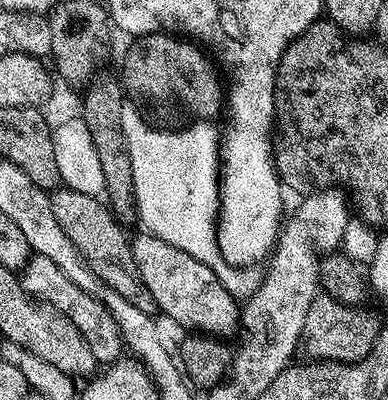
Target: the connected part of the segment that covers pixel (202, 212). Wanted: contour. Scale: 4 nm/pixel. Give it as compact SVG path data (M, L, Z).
M129 106L122 110L122 126L131 158L135 216L141 219L140 227L211 266L234 298L252 296L258 277L253 277L252 271L229 265L217 248L217 214L221 207L218 129L216 132L209 122L190 122L176 130L151 126L140 111Z

